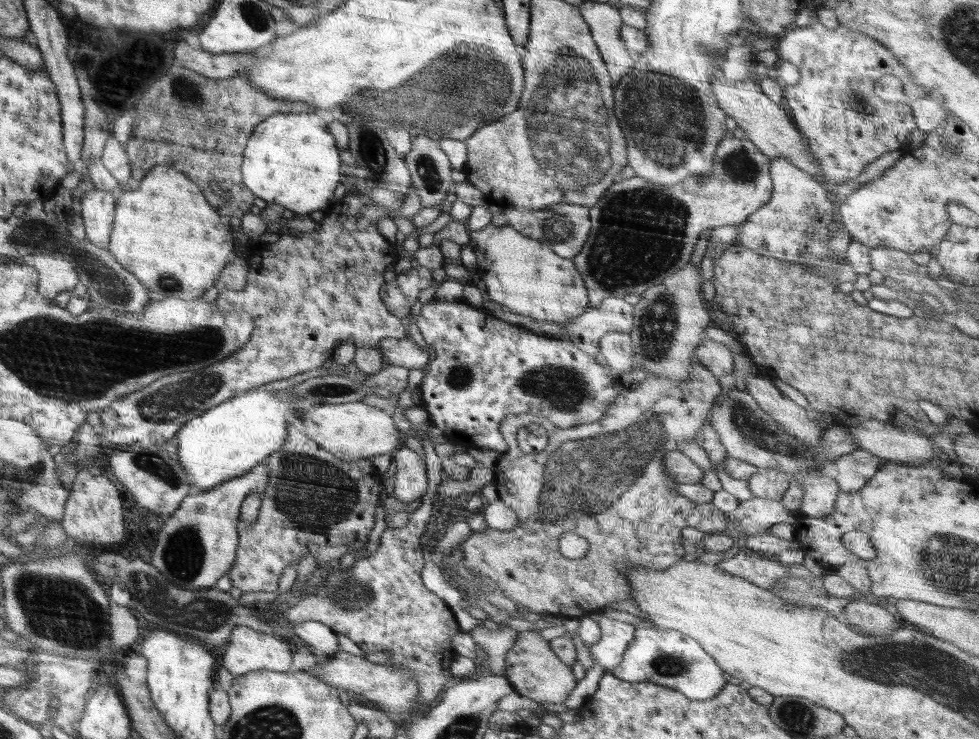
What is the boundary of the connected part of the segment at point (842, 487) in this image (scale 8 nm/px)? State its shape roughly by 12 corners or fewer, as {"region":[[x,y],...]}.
{"region":[[863,449],[835,463],[840,492],[862,490],[883,463]]}

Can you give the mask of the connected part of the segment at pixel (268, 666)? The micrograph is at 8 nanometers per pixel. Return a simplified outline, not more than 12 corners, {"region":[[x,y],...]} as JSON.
{"region":[[237,626],[223,666],[234,677],[292,670],[292,650],[274,635]]}

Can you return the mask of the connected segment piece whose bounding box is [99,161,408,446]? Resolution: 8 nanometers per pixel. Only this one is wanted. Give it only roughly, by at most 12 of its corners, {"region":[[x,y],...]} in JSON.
{"region":[[378,184],[289,230],[215,299],[254,328],[212,366],[99,411],[103,443],[171,440],[242,391],[407,337],[381,301],[398,261]]}

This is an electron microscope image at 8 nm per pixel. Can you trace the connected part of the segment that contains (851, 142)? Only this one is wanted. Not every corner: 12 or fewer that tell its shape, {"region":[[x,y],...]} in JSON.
{"region":[[839,24],[774,43],[798,68],[784,103],[823,180],[903,150],[930,96],[876,39]]}

